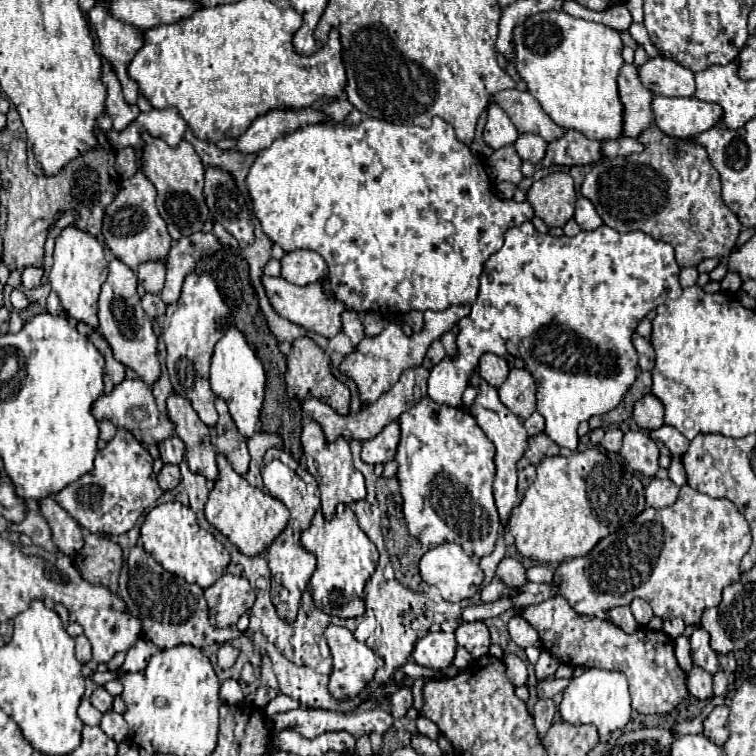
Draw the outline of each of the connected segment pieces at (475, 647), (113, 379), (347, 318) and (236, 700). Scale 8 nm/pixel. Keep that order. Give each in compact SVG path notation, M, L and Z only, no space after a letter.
M482 621L462 623L456 629L456 641L458 641L460 647L464 647L466 651L470 651L470 655L474 659L480 659L482 655L488 655L490 633L488 633L488 627Z
M108 345L108 359L104 367L104 393L110 393L118 383L122 383L126 377L126 367L114 359L112 349Z
M346 311L346 313L342 315L342 329L344 329L344 333L352 339L354 345L364 337L364 327L362 327L362 323L360 323L358 313L354 313L354 311Z
M234 679L224 681L224 683L222 683L222 687L220 687L220 699L222 699L222 703L240 705L240 703L244 701L244 693L242 693L242 689L240 689L238 681L234 681Z

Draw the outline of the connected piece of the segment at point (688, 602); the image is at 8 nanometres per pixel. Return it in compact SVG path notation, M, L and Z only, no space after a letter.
M684 485L674 505L666 509L646 507L636 521L604 537L586 557L568 559L556 567L538 563L530 567L526 575L528 581L546 585L558 579L558 595L564 597L578 615L610 621L610 609L630 605L634 597L640 597L652 605L656 617L682 617L686 625L696 625L706 607L716 607L722 601L722 589L740 579L740 561L750 549L750 543L752 537L748 523L728 499L712 499Z

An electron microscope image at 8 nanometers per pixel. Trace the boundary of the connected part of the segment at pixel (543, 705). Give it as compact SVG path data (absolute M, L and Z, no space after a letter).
M538 699L538 701L536 701L534 711L532 711L532 717L534 717L534 725L536 725L536 731L538 731L540 739L544 737L544 733L546 733L548 727L552 725L554 713L556 713L556 707L554 707L552 699Z

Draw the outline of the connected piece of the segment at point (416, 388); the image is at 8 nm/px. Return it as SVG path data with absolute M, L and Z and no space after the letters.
M416 367L416 369L406 369L400 377L400 381L388 391L384 393L376 403L370 405L362 405L362 409L354 415L338 415L330 405L318 401L318 399L308 399L302 403L302 409L306 413L310 413L312 419L316 419L322 429L324 429L324 437L326 441L334 441L338 435L346 437L346 439L358 439L358 441L368 441L372 437L376 437L390 421L396 421L404 411L408 411L414 403L418 403L424 395L426 395L426 381L428 381L428 371L424 367Z

